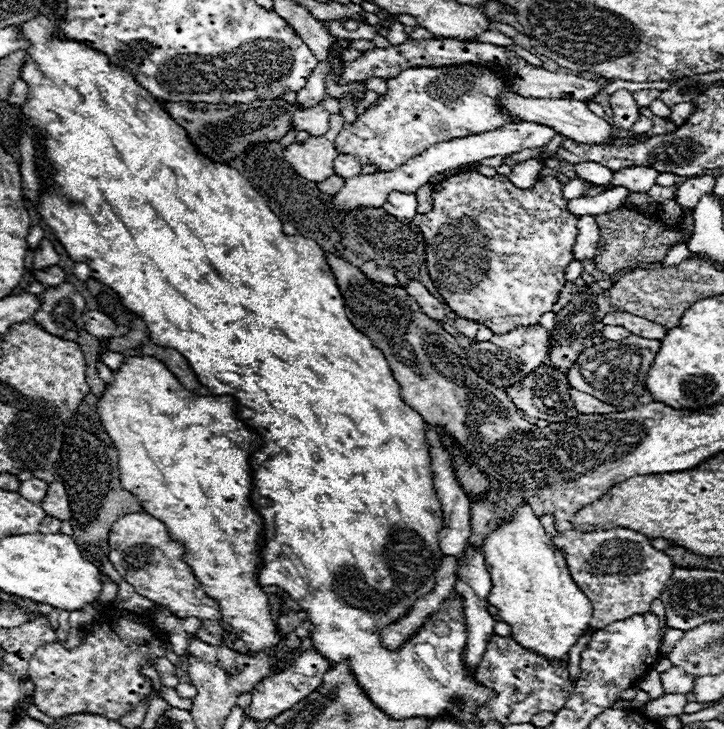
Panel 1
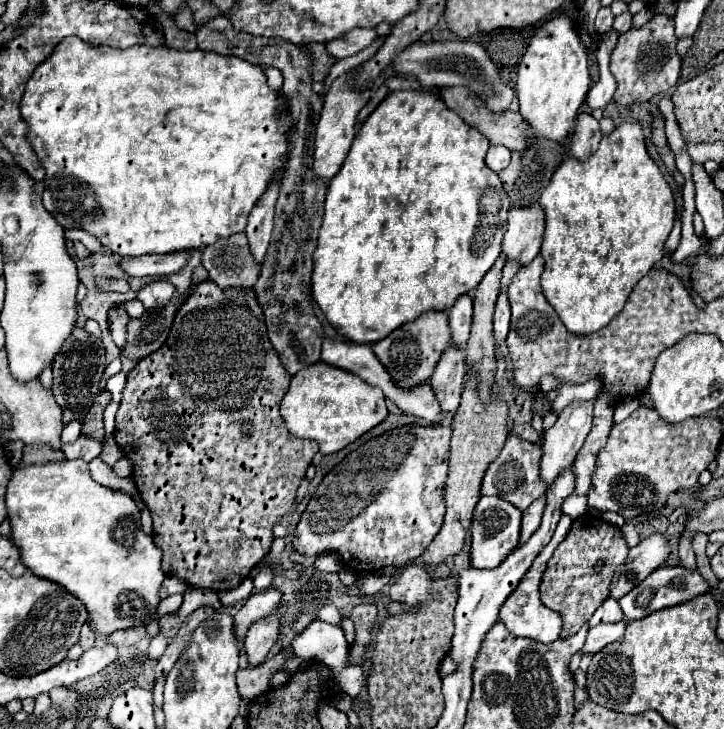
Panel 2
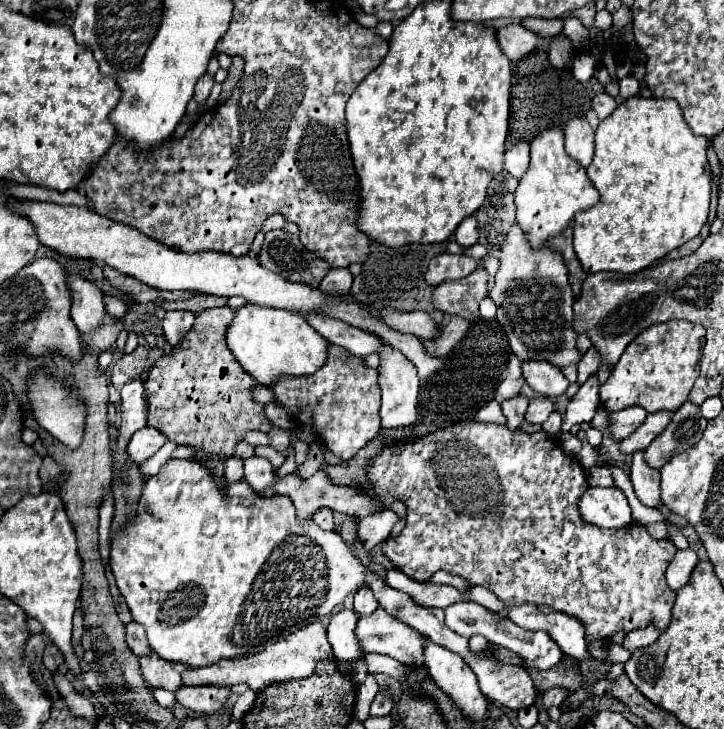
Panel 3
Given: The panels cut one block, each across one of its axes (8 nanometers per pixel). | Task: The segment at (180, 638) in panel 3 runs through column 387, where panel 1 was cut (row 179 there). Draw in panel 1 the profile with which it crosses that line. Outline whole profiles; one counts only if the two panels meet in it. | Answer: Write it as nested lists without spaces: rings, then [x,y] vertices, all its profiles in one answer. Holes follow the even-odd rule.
[[[596,162],[576,164],[574,170],[580,178],[584,178],[586,182],[592,182],[592,184],[606,184],[612,180],[612,170],[608,170],[606,166],[598,166]]]

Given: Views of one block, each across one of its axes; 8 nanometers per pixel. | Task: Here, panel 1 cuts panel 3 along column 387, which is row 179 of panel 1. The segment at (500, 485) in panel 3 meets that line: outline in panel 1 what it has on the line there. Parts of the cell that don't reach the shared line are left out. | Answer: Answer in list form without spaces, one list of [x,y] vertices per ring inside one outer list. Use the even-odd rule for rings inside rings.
[[[462,172],[462,174],[456,174],[456,176],[450,176],[448,180],[436,184],[434,188],[434,208],[432,212],[428,214],[418,214],[412,222],[422,230],[424,238],[426,238],[426,266],[430,270],[430,276],[432,276],[432,282],[436,286],[436,290],[440,292],[440,296],[444,298],[444,302],[450,306],[452,312],[456,312],[458,318],[466,318],[466,320],[472,320],[472,322],[486,322],[490,324],[488,328],[494,332],[494,334],[506,334],[518,326],[530,326],[534,322],[540,320],[542,314],[550,312],[552,306],[556,304],[558,300],[558,294],[560,290],[564,288],[566,284],[566,278],[564,278],[564,270],[566,266],[574,260],[574,254],[572,254],[572,246],[576,242],[576,236],[578,236],[578,228],[576,228],[576,222],[578,222],[578,216],[570,214],[568,212],[568,200],[562,196],[562,184],[554,178],[554,176],[546,176],[546,178],[540,178],[536,182],[534,188],[530,190],[522,190],[522,188],[516,188],[508,178],[504,176],[494,176],[494,178],[488,178],[488,176],[482,176],[478,172]]]

